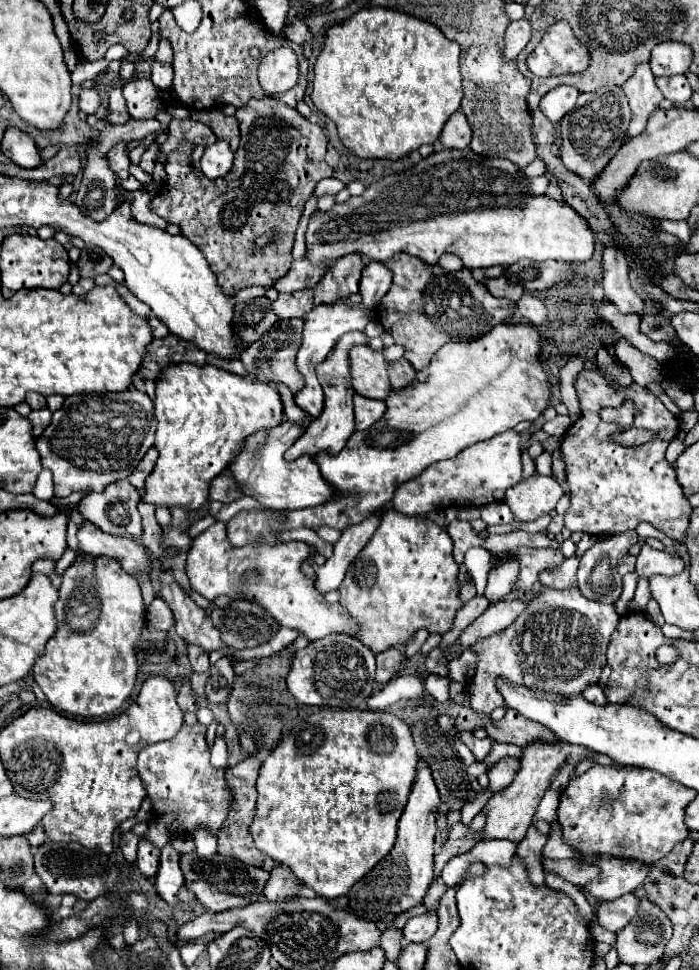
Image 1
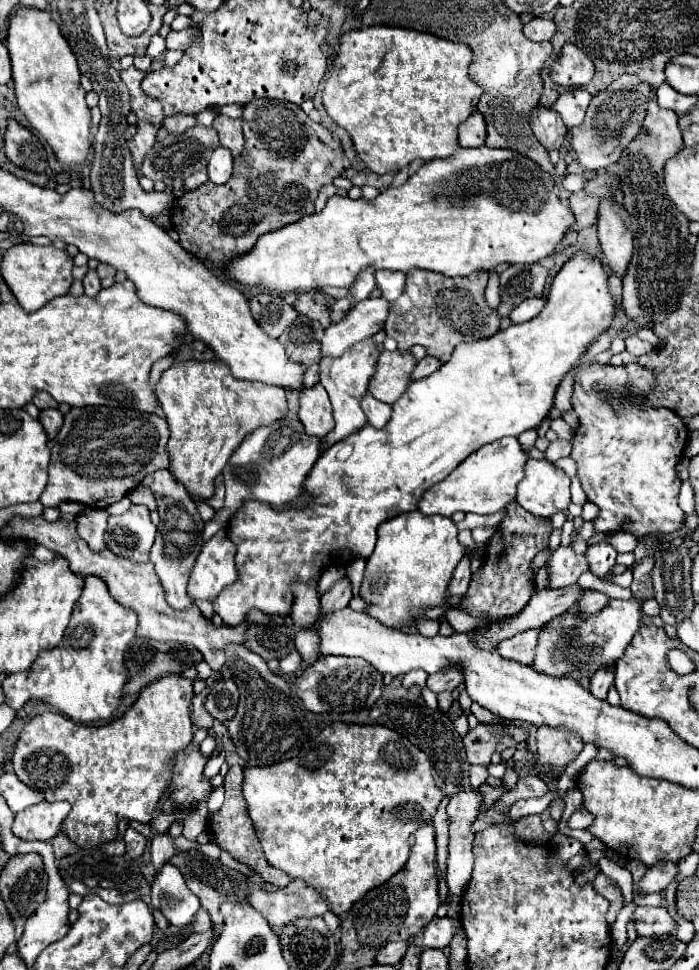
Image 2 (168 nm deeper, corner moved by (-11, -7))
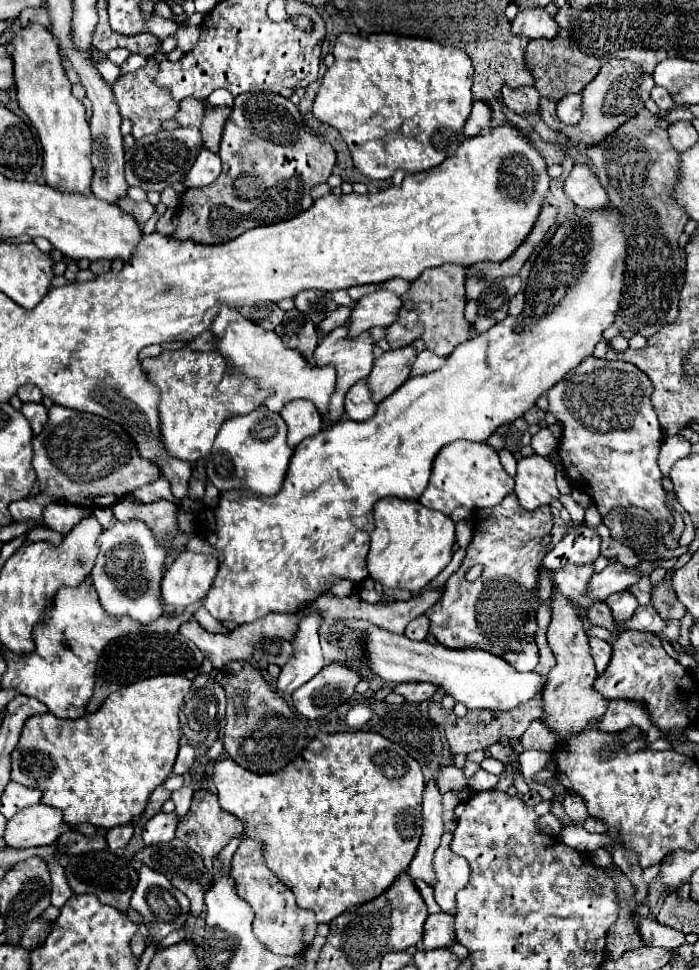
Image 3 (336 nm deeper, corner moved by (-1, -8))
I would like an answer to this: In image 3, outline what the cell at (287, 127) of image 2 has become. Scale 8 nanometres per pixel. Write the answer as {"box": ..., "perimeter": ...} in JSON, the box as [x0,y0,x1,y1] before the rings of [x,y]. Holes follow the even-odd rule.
{"box":[172,93,336,245],"perimeter":[[[244,93],[234,99],[234,109],[224,127],[218,155],[222,159],[220,177],[210,187],[198,189],[198,195],[186,191],[188,201],[184,199],[186,193],[182,195],[178,227],[172,233],[178,241],[218,245],[236,239],[248,229],[292,219],[312,205],[310,189],[318,183],[326,183],[336,165],[336,151],[332,145],[306,125],[298,107],[290,99],[274,93]]]}

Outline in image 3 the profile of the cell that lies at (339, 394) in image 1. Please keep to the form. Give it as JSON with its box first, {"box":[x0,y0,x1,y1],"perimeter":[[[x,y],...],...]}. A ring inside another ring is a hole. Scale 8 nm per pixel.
{"box":[314,325,374,423],"perimeter":[[[346,325],[334,329],[332,333],[328,333],[316,347],[314,351],[314,361],[316,361],[316,367],[326,367],[326,365],[332,365],[336,367],[336,389],[332,393],[332,399],[330,399],[330,405],[328,405],[328,415],[326,415],[326,421],[328,423],[338,423],[342,417],[344,417],[344,397],[348,393],[348,389],[362,381],[364,377],[368,377],[368,373],[372,371],[372,363],[374,363],[374,355],[372,355],[372,349],[374,349],[374,341],[370,339],[368,333],[362,333],[358,335],[356,339],[348,339],[348,331],[346,331]]]}

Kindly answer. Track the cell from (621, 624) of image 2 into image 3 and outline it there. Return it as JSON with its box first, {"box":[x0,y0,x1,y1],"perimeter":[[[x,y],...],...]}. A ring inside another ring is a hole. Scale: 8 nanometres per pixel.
{"box":[606,591,638,623],"perimeter":[[[624,591],[624,593],[614,593],[606,599],[606,605],[610,607],[614,619],[618,619],[618,623],[626,623],[626,619],[630,619],[638,607],[638,601],[634,599],[632,593]]]}

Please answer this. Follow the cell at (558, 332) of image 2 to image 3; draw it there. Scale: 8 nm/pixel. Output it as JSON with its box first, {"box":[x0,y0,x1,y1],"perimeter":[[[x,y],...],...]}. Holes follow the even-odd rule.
{"box":[200,209,626,623],"perimeter":[[[576,209],[574,215],[568,217],[566,223],[562,223],[556,233],[552,235],[552,239],[544,245],[544,249],[540,251],[532,271],[530,271],[530,281],[526,283],[526,307],[518,317],[506,317],[504,321],[496,323],[496,327],[488,329],[486,333],[480,333],[478,337],[468,339],[466,343],[458,345],[446,359],[446,363],[432,373],[426,375],[418,375],[418,377],[410,377],[402,387],[398,387],[398,391],[394,391],[386,401],[382,401],[378,405],[378,411],[372,419],[368,421],[352,421],[352,419],[342,419],[340,423],[334,423],[326,429],[322,429],[318,435],[304,439],[290,461],[284,485],[280,489],[278,495],[274,497],[262,497],[262,495],[254,495],[252,491],[224,491],[220,495],[218,507],[212,511],[204,511],[200,517],[202,523],[202,533],[206,537],[206,541],[222,553],[224,561],[222,561],[222,569],[216,575],[210,593],[204,599],[204,607],[210,611],[210,615],[218,621],[236,621],[236,623],[250,623],[256,621],[268,613],[294,613],[296,607],[302,601],[314,601],[324,593],[330,593],[334,597],[346,597],[352,591],[356,591],[356,587],[366,579],[366,553],[370,547],[370,531],[372,527],[362,527],[362,531],[358,531],[358,527],[354,527],[352,517],[358,515],[370,515],[374,505],[384,499],[384,497],[398,497],[398,499],[408,499],[414,501],[422,495],[422,491],[426,489],[428,481],[430,481],[430,473],[432,473],[432,463],[438,455],[438,449],[442,449],[448,443],[466,439],[466,441],[486,441],[490,435],[494,435],[494,431],[498,427],[502,427],[502,423],[512,423],[512,419],[520,419],[524,417],[534,405],[536,399],[546,393],[550,387],[554,387],[562,377],[566,377],[582,359],[586,359],[588,355],[592,355],[596,343],[602,339],[604,329],[608,329],[614,323],[618,305],[620,305],[620,295],[622,295],[622,273],[624,273],[624,259],[626,259],[626,239],[624,239],[624,231],[622,231],[622,223],[618,217],[618,211],[608,209],[608,211],[582,211]]]}

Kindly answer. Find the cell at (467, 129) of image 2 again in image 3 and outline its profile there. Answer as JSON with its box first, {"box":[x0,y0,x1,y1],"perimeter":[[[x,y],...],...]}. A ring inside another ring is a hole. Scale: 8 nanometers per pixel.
{"box":[462,101,490,137],"perimeter":[[[474,101],[474,107],[472,107],[472,113],[470,117],[466,119],[466,125],[462,129],[464,137],[476,137],[478,133],[490,129],[490,107],[488,103],[482,103],[482,101]]]}

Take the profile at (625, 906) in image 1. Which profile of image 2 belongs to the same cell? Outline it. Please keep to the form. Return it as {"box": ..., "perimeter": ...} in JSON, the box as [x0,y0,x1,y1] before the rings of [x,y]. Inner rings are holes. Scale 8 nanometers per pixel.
{"box":[634,906,676,938],"perimeter":[[[638,906],[634,912],[634,918],[636,918],[638,936],[666,938],[666,936],[676,934],[676,920],[666,912],[664,906],[660,908]]]}

